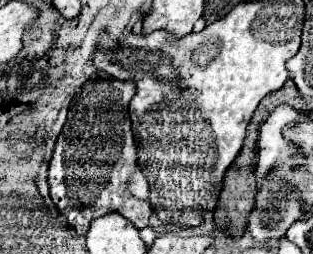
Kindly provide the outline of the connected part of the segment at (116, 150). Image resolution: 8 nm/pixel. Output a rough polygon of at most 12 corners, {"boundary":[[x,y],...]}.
{"boundary":[[87,80],[49,162],[59,214],[77,234],[153,214],[127,190],[139,170],[133,80]]}

